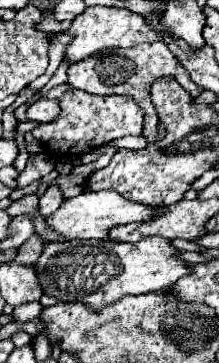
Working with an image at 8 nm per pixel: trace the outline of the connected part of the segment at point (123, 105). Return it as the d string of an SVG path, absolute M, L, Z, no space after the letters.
M71 88L59 96L59 108L61 114L57 120L51 124L39 124L31 134L43 144L51 144L51 152L63 158L85 154L127 134L141 136L145 124L145 114L131 96L95 96Z

